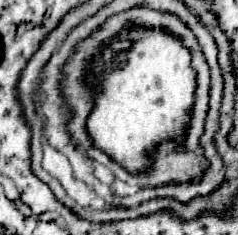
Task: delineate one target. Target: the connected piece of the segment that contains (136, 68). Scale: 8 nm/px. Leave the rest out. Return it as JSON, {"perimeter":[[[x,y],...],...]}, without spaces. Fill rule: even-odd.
{"perimeter":[[[133,27],[125,37],[133,39],[135,45],[127,53],[103,53],[101,61],[95,65],[101,71],[101,77],[89,79],[89,83],[99,83],[95,91],[95,109],[89,115],[87,127],[97,147],[101,147],[109,157],[113,157],[119,165],[123,165],[131,173],[145,171],[151,163],[149,153],[157,143],[163,139],[181,139],[185,133],[185,125],[189,121],[189,111],[193,105],[193,91],[195,91],[195,71],[191,69],[191,55],[181,47],[181,39],[173,37],[161,29],[139,29]]]}

